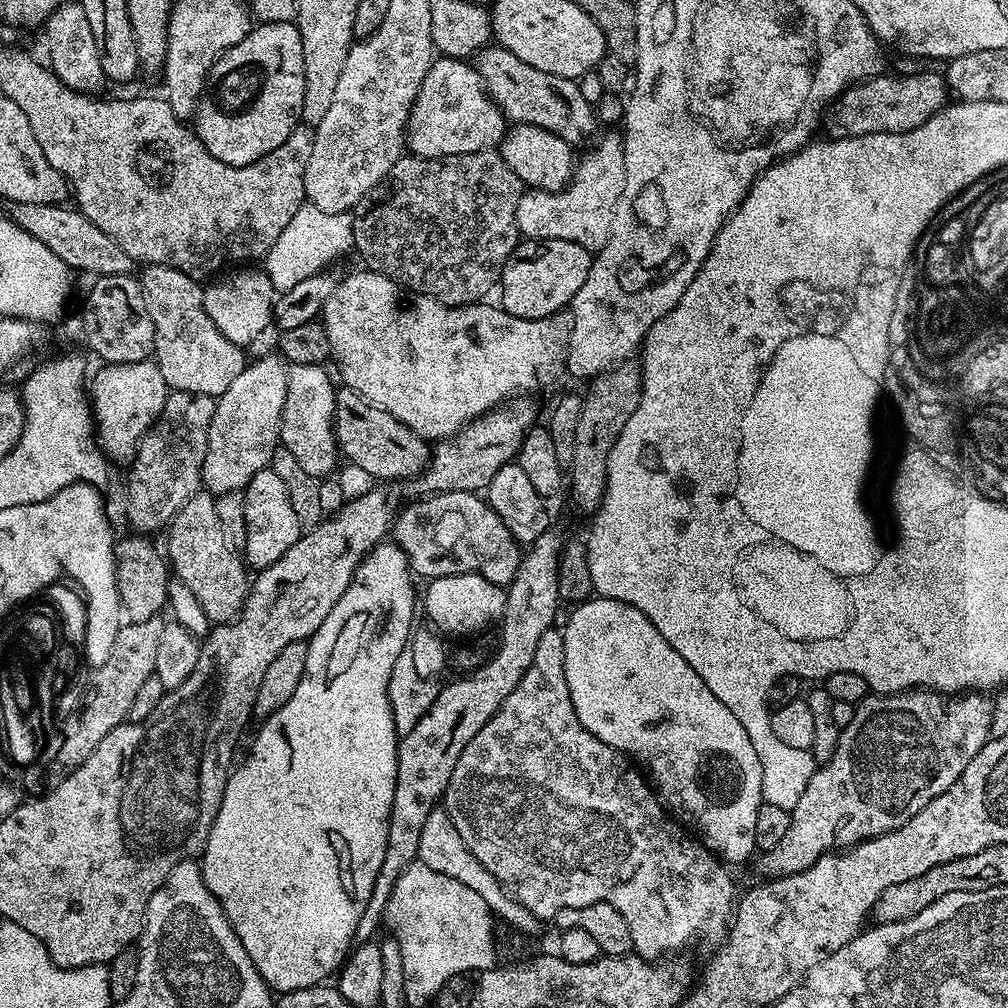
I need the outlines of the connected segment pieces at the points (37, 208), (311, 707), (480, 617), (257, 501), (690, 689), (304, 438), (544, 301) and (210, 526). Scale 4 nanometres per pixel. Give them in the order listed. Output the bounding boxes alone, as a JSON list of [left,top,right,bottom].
[[7,201,136,276],[202,542,418,994],[422,572,506,636],[242,466,300,570],[562,598,764,865],[279,364,338,478],[498,239,593,320],[166,490,250,625]]

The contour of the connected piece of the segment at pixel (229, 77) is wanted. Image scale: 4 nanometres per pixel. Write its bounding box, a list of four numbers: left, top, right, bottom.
[194,22,306,168]

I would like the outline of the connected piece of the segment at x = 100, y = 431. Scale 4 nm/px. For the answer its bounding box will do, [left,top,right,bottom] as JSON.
[90,358,170,465]

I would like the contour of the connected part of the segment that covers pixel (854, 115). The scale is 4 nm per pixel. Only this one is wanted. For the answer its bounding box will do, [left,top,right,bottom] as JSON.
[822,72,950,140]

